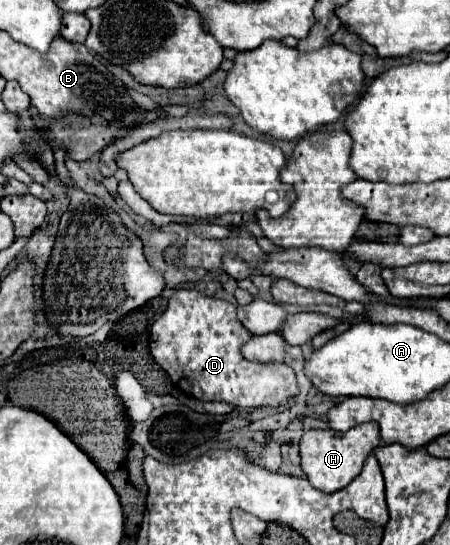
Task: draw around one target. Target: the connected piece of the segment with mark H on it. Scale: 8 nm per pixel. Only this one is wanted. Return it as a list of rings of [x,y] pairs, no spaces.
[[[377,422],[355,426],[353,430],[345,434],[337,434],[333,430],[309,430],[301,438],[301,468],[311,482],[313,488],[333,494],[347,484],[353,482],[353,478],[361,472],[365,458],[381,444],[379,438],[379,426]]]

